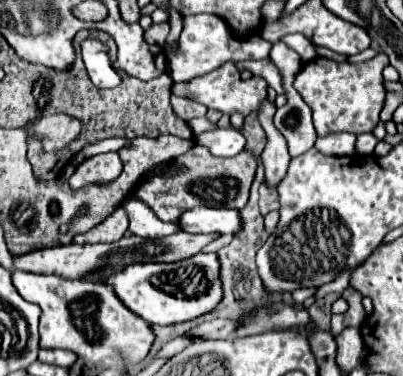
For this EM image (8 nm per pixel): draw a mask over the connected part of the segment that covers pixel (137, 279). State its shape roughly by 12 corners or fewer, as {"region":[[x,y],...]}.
{"region":[[215,254],[137,262],[103,282],[147,324],[213,310]]}

